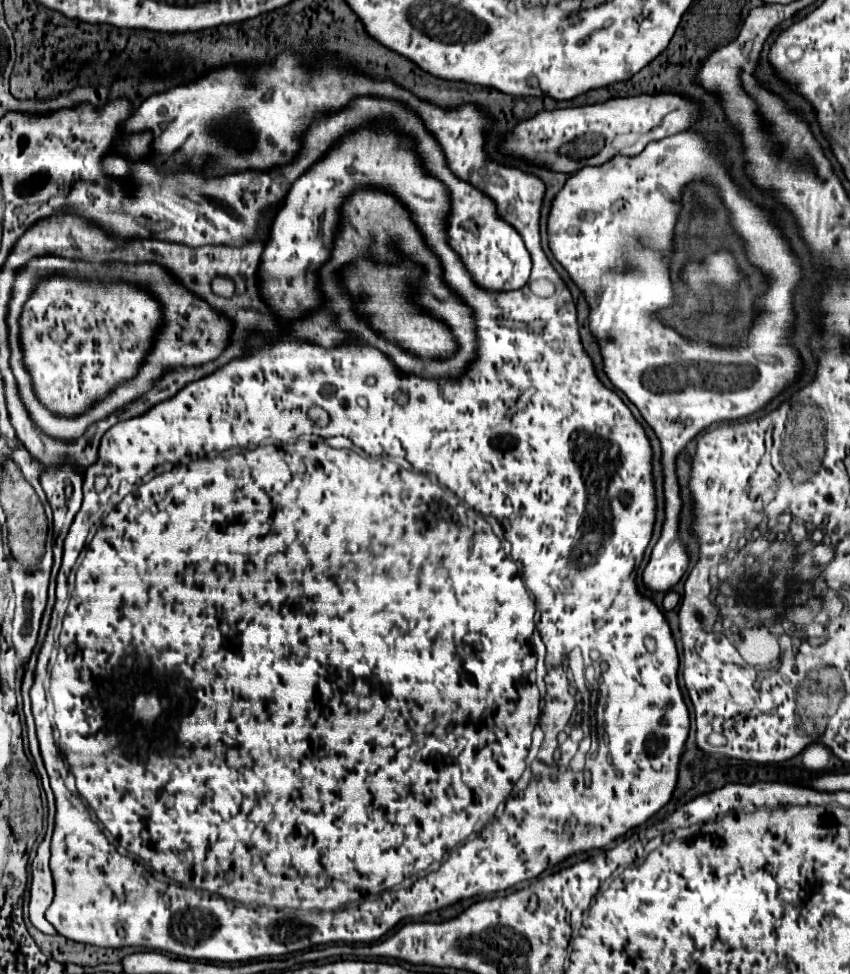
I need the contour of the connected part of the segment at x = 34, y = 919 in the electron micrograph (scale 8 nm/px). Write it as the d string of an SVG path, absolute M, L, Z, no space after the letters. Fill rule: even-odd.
M40 844L38 854L32 862L32 884L30 884L30 922L44 934L56 934L52 924L44 918L44 912L54 898L54 882L50 872L50 850L48 844Z

